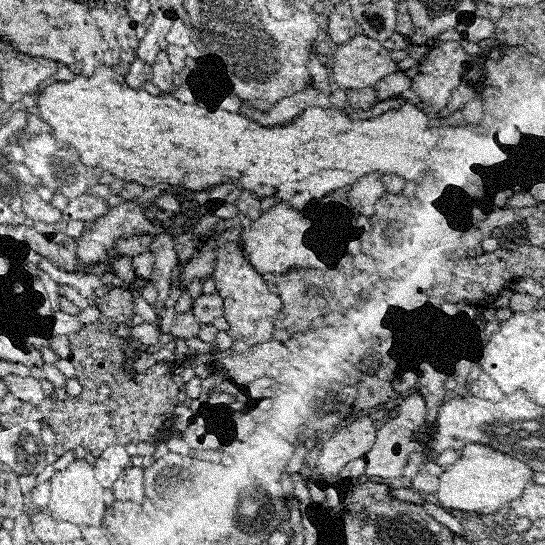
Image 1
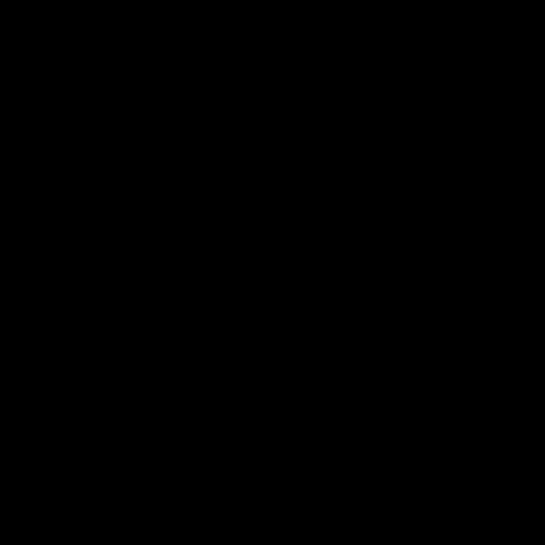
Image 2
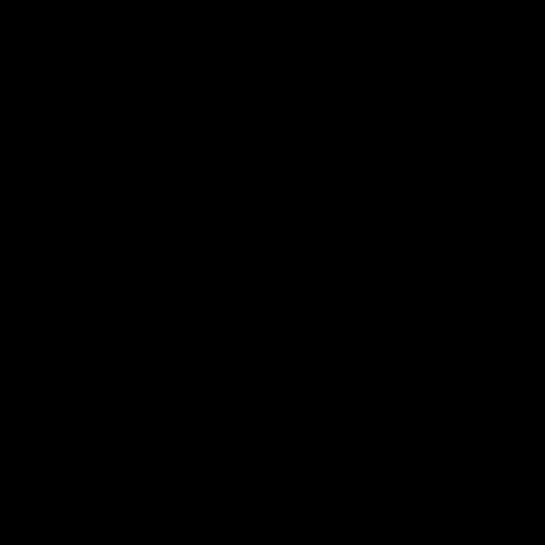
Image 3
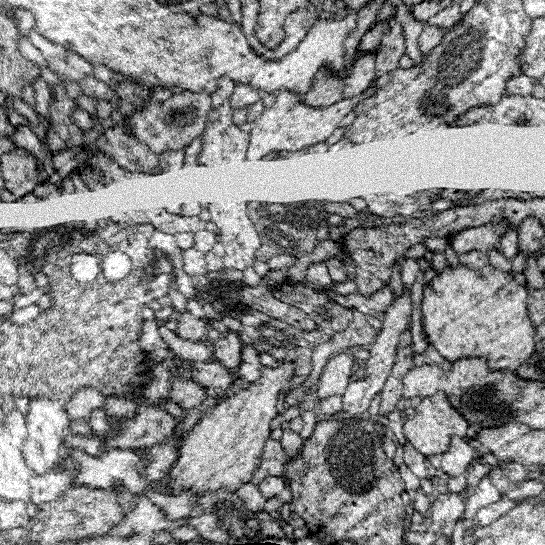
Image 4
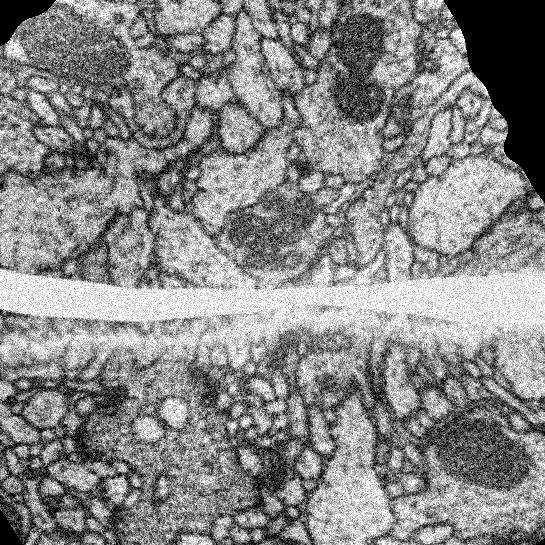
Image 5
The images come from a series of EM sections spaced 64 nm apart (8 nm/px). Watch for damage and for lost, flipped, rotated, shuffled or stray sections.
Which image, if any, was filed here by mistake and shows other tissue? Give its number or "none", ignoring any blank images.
none

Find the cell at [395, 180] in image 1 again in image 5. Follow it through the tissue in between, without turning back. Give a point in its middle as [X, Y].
[285, 71]

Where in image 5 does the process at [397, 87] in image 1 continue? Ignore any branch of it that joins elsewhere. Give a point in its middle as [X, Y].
[218, 36]

